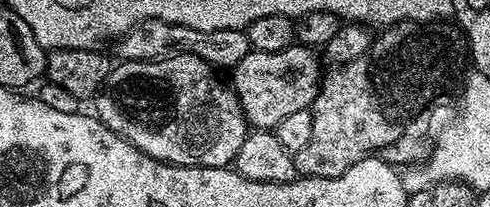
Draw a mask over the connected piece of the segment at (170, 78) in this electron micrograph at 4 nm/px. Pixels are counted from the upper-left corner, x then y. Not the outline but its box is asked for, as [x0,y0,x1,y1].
[97,53,249,169]

